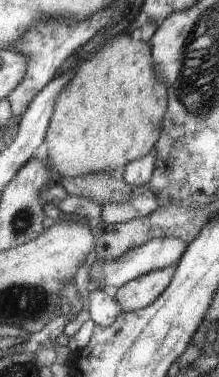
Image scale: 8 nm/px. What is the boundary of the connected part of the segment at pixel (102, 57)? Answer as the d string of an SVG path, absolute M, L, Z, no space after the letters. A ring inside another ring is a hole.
M116 34L99 51L84 60L76 77L66 85L56 111L52 114L45 139L52 171L62 178L84 177L95 173L121 174L133 161L146 157L162 137L169 108L168 83L156 75L150 42L132 39L130 34Z

